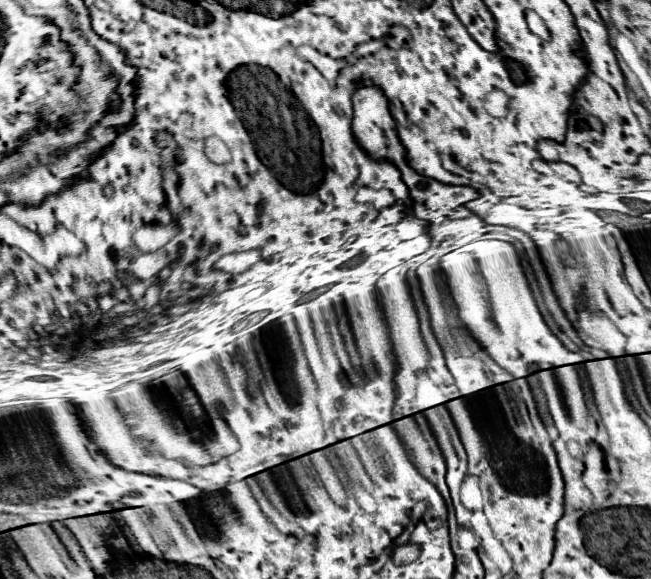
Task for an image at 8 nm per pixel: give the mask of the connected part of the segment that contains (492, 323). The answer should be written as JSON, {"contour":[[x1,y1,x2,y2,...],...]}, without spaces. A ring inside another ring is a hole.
{"contour":[[478,240,448,252,440,260,452,296,458,304,460,318,480,342,480,346,514,378,582,362,582,356,570,352,544,322,516,248,502,240]]}

